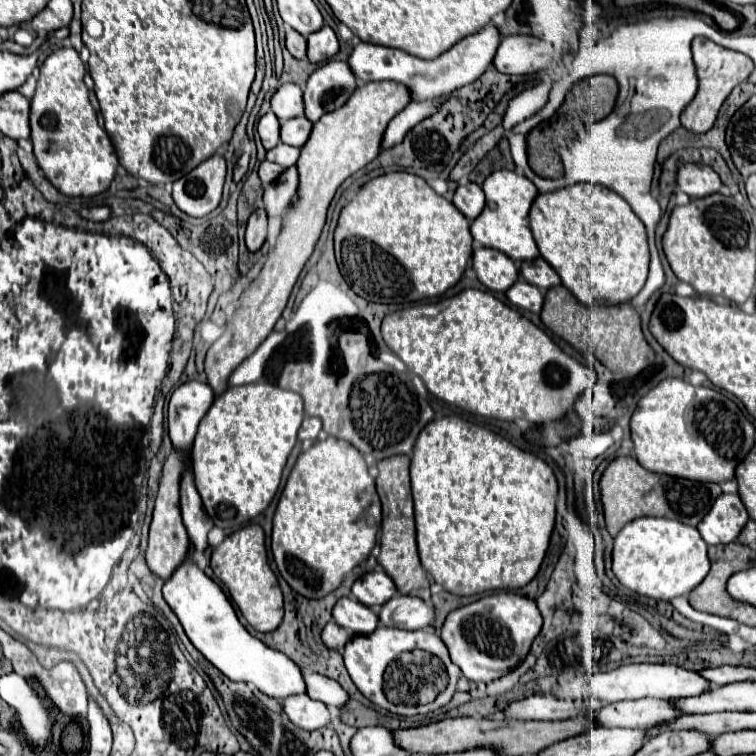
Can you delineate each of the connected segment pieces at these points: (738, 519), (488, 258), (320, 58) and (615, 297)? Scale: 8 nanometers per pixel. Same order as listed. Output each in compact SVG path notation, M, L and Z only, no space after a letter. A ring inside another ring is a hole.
M720 494L710 512L698 524L698 530L710 546L730 544L738 538L748 520L748 510L738 494Z
M476 248L472 264L478 274L478 280L494 292L506 292L520 276L518 266L498 250Z
M330 26L320 28L308 36L308 58L310 62L326 62L338 52L338 38Z
M572 184L556 192L538 194L530 210L530 224L534 240L542 258L558 272L562 284L586 306L610 306L630 302L646 284L650 250L646 228L632 212L628 202L610 188L598 184Z

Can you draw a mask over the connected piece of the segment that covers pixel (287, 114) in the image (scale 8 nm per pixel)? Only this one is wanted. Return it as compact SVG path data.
M282 84L272 96L272 110L282 122L304 116L302 88L298 84Z

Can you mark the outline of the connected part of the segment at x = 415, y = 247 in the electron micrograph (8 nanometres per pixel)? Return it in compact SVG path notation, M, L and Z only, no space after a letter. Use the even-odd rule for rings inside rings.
M390 172L362 186L342 212L334 234L336 260L348 286L362 298L380 304L408 304L436 298L452 288L464 274L472 256L470 222L452 202L436 194L426 180L408 172Z

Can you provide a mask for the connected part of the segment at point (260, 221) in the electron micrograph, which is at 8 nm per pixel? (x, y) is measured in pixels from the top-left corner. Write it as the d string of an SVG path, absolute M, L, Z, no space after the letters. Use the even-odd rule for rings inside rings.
M256 210L250 220L248 220L248 228L246 228L246 248L248 252L258 252L264 244L268 236L268 216L264 214L264 210Z

